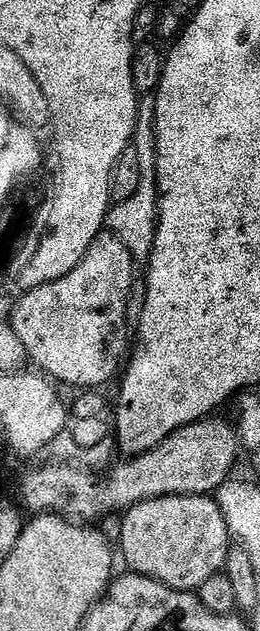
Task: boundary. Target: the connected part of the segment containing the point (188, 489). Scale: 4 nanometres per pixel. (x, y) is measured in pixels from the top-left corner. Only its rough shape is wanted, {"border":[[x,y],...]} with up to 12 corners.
{"border":[[218,416],[183,426],[107,474],[42,466],[31,515],[90,524],[169,494],[213,495],[240,434]]}

